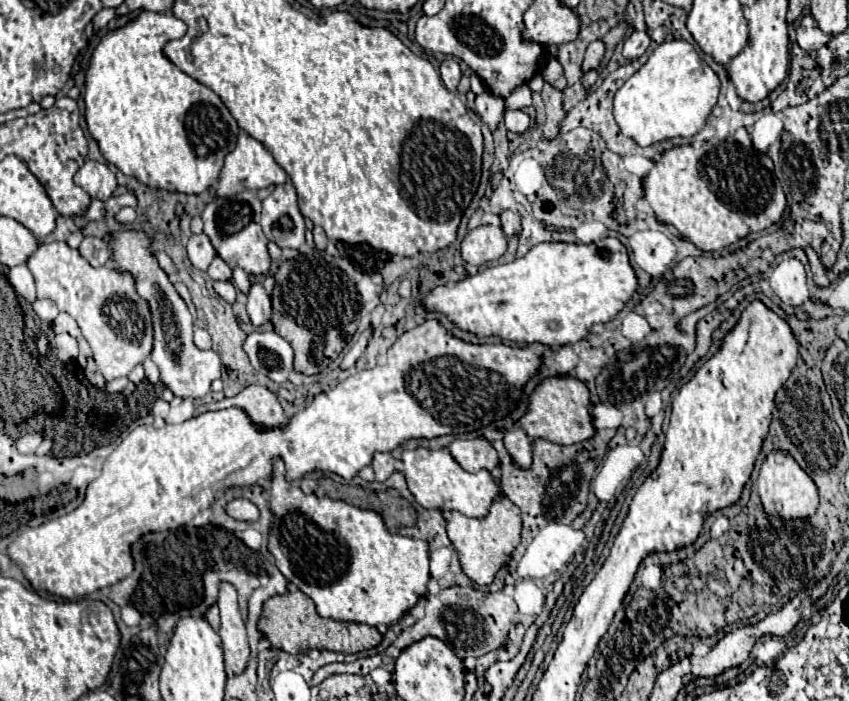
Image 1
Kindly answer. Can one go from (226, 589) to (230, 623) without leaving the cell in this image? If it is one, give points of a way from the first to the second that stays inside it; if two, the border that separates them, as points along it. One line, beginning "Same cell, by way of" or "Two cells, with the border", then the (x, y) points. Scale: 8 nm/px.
Same cell, by way of (227, 607)

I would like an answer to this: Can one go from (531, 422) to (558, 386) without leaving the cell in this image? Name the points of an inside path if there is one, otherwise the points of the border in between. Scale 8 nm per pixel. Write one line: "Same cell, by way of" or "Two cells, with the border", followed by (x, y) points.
Same cell, by way of (537, 410)

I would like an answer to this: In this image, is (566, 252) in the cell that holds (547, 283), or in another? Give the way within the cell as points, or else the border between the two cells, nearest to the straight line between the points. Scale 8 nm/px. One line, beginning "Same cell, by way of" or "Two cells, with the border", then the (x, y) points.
Same cell, by way of (569, 274)

